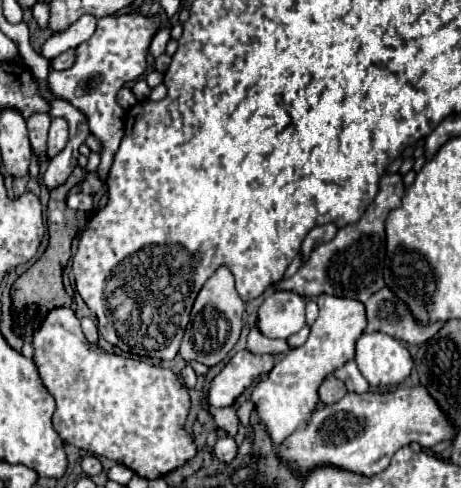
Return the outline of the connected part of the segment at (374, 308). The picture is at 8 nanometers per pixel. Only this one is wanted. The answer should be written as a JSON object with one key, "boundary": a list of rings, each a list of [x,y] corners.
{"boundary":[[[381,288],[367,302],[367,332],[385,332],[397,340],[405,340],[407,344],[423,344],[429,340],[443,324],[419,326],[407,306],[389,290]]]}

